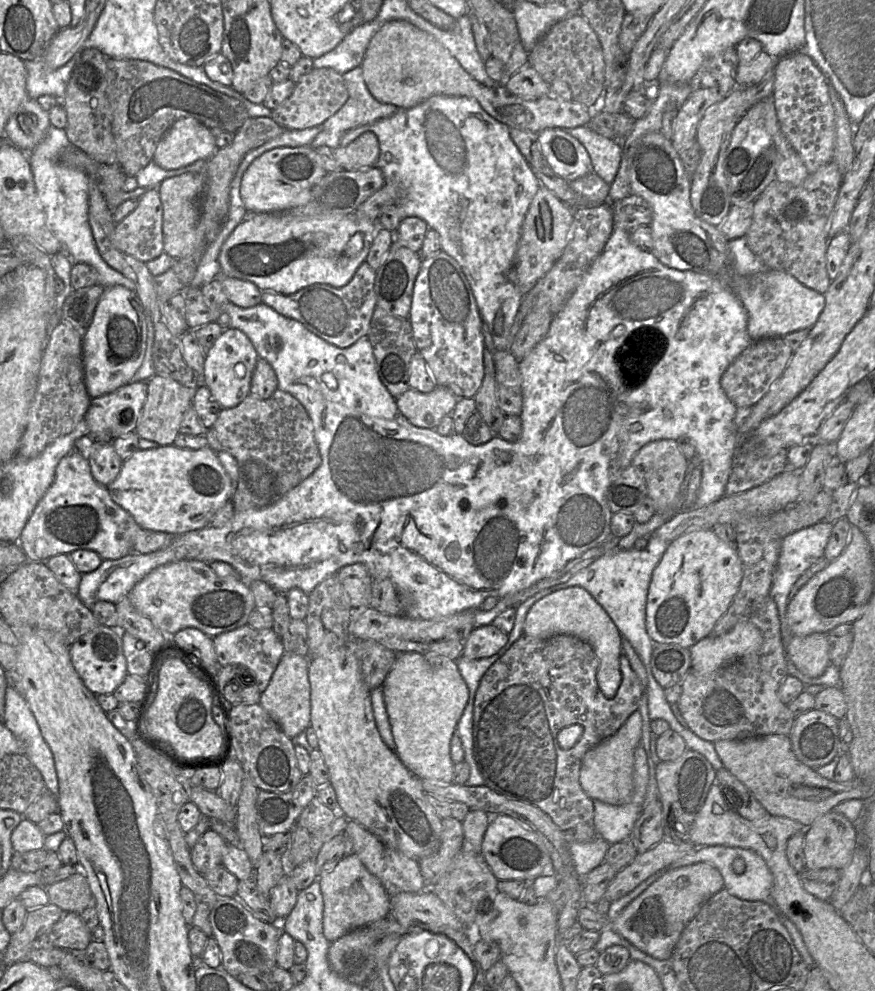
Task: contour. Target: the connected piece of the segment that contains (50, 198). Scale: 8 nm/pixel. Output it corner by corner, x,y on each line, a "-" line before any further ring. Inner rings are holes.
50,125
45,138
28,153
36,192
45,212
46,227
63,247
62,251
51,256
55,274
64,283
64,290
56,296
59,321
61,321
63,303
73,291
70,282
73,263
85,263
95,268
98,273
98,284
105,288
123,286
130,291
135,291
133,281
111,268
98,252
88,222
89,176
84,171
61,162
62,151
70,145
72,144
67,138
65,130

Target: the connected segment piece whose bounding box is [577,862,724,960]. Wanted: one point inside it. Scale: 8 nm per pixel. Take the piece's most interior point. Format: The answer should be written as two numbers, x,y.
653,922

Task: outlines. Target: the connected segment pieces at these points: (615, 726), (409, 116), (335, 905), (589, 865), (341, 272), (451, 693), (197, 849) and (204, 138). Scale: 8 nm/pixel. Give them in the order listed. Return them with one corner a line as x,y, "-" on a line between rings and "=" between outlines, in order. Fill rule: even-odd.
524,634
521,635
507,649
507,651
488,668
488,670
482,676
475,694
472,724
473,755
476,765
485,781
484,785
509,799
538,807
543,812
545,812
563,831
571,831
580,823
593,822
593,799
591,799
584,792
579,781
582,759
588,750
592,749
600,742
613,735
624,724
627,718
639,708
642,695
641,681
632,669
628,658
624,654
620,656
619,666
622,675
620,686
613,698
607,698
599,689
596,681
598,667
596,654
591,645
586,641
576,636
567,634
555,634
546,637
530,637
-
572,724
579,724
582,726
582,735
571,748
563,749
558,744
557,734
562,728
=
436,95
412,108
398,109
398,111
391,117
347,131
341,138
339,146
348,146
366,132
375,134
378,139
380,153
376,167
382,171
386,184
399,185
405,190
405,197
398,205
398,208
401,211
401,218
411,216
419,217
427,223
430,229
435,230
439,234
441,249
456,260
470,284
482,321
486,324
486,327
491,334
495,348
493,351
510,351
510,329
514,323
523,298
523,294
512,281
514,259
523,219
533,197
542,185
533,173
531,166
527,163
510,138
509,127
490,116
473,97
=
355,855
344,856
329,872
318,878
323,896
323,933
334,942
356,928
377,922
389,915
390,895
380,880
371,874
=
600,836
588,842
570,841
570,853
575,871
580,876
587,875
595,867
604,862
609,846
610,843
=
288,212
246,214
245,219
236,226
221,247
218,256
220,273
249,281
262,292
284,295
294,294
313,284
340,288
352,279
359,266
366,261
379,228
377,221
356,215
355,212
317,217
290,215
=
397,653
382,690
395,751
402,763
417,778
453,783
450,742
469,698
456,661
439,654
=
209,829
191,848
191,861
200,874
222,866
228,843
217,832
=
180,118
160,139
153,161
163,169
172,170
199,159
210,159
217,149
209,128
194,118

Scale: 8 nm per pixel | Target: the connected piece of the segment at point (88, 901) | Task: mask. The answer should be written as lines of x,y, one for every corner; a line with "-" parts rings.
75,873
60,882
51,884
46,890
50,902
65,913
81,914
95,903
87,878
82,873

